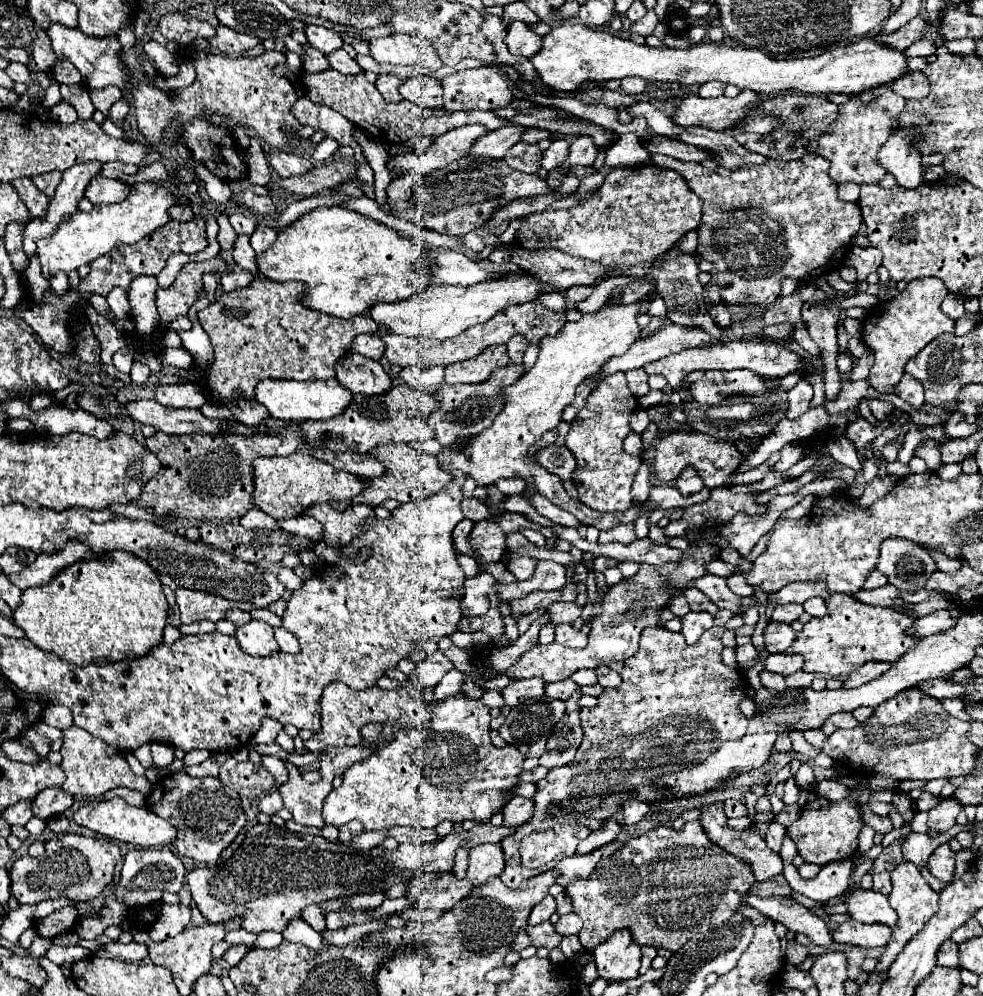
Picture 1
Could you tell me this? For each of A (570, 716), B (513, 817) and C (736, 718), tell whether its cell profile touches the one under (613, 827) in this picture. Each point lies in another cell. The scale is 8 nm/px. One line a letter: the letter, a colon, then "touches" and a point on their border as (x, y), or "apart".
A: apart
B: apart
C: touches (580, 841)

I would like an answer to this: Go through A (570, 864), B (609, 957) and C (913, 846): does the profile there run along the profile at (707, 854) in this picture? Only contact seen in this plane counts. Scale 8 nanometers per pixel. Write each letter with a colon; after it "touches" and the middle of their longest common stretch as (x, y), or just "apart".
A: touches (596, 865)
B: touches (614, 932)
C: apart

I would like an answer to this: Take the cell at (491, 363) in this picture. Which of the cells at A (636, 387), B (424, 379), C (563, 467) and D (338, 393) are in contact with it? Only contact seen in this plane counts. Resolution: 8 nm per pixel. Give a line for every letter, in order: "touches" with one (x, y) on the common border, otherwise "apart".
A: apart
B: touches (443, 375)
C: apart
D: apart

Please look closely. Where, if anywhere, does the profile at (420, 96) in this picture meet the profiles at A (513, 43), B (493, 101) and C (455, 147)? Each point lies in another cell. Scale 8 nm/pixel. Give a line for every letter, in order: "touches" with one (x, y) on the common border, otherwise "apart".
A: apart
B: touches (442, 93)
C: apart

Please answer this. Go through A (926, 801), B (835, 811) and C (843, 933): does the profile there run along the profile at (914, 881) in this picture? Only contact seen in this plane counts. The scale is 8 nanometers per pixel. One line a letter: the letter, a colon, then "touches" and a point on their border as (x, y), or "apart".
A: apart
B: apart
C: touches (889, 938)

